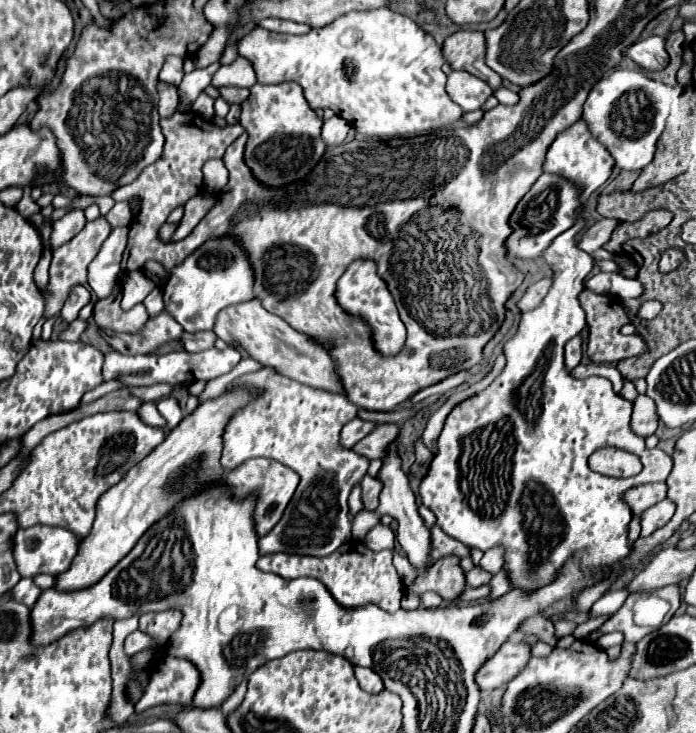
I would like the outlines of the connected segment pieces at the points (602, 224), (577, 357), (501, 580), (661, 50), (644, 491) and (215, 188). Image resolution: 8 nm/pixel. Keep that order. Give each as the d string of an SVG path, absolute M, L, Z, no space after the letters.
M601 219L595 225L591 225L589 229L585 229L581 241L579 241L579 249L583 249L585 253L595 253L597 249L601 249L609 239L611 239L611 231L619 225L617 219Z
M581 335L569 339L567 345L565 345L565 365L567 365L569 371L571 371L573 367L577 367L579 361L581 361L581 345L583 345Z
M499 571L499 573L489 581L489 587L491 587L491 593L487 595L489 601L499 599L501 595L505 595L505 593L509 591L509 579L507 579L505 571Z
M651 35L647 39L641 39L641 41L633 43L627 49L627 55L647 71L665 69L667 63L669 63L669 53L665 49L665 39L659 37L659 35Z
M653 483L653 485L639 485L625 493L625 501L631 507L633 515L641 515L649 505L655 505L667 497L667 485L665 483Z
M215 159L215 161L209 161L205 163L203 167L203 183L205 183L205 191L209 193L219 193L225 185L227 185L227 179L229 179L229 171L225 169L223 161Z

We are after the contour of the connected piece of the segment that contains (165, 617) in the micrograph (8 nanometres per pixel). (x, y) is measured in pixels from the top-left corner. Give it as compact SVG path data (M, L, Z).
M177 609L159 611L159 613L145 613L139 617L139 629L151 637L155 637L161 645L169 641L173 631L179 627L181 613Z

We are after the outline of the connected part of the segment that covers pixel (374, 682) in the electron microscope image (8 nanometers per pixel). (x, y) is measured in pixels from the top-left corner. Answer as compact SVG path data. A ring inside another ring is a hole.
M353 666L354 675L360 687L370 694L380 693L384 689L383 682L377 673L367 667Z

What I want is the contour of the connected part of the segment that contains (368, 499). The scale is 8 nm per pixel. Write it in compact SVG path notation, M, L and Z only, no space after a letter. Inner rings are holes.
M365 475L365 479L361 481L361 489L363 489L365 509L375 511L377 509L377 499L379 499L379 493L381 493L381 481Z

